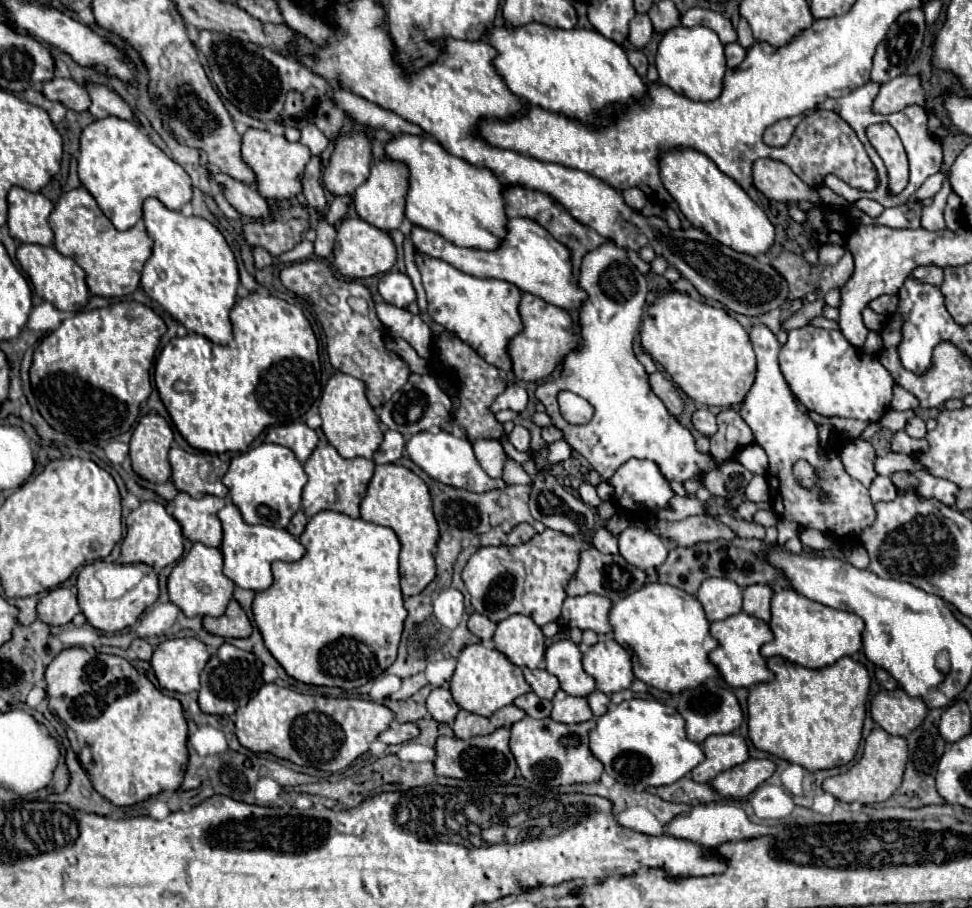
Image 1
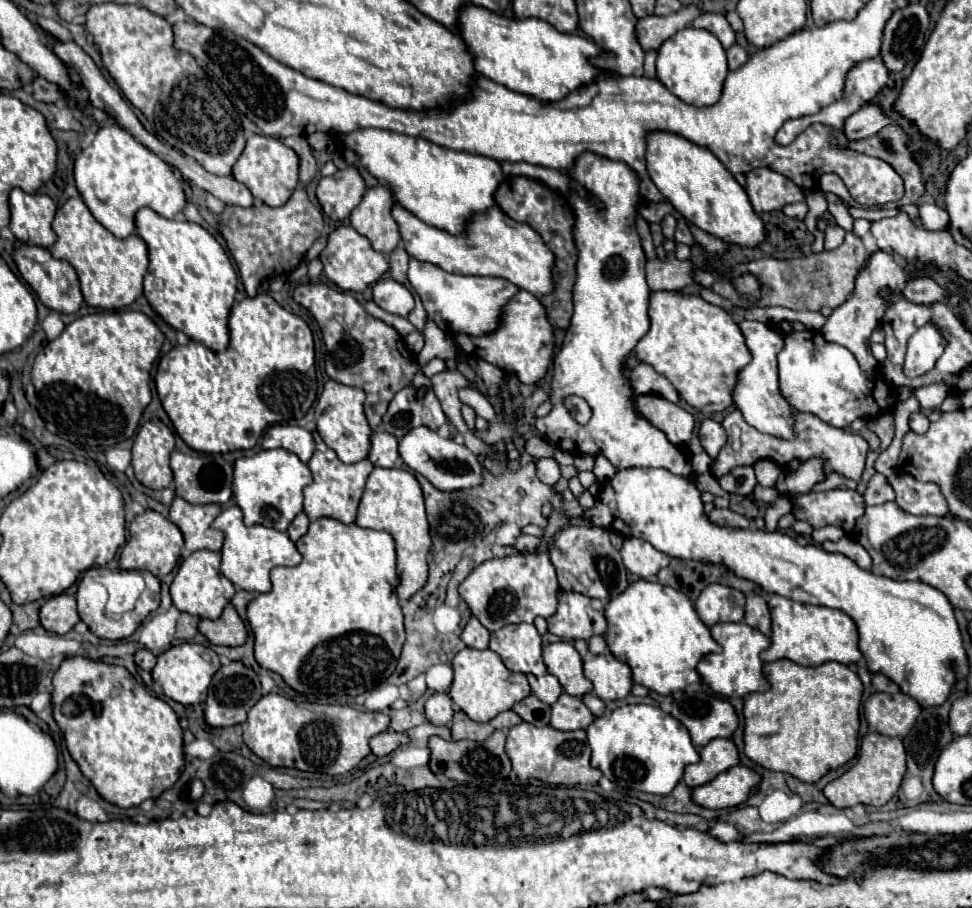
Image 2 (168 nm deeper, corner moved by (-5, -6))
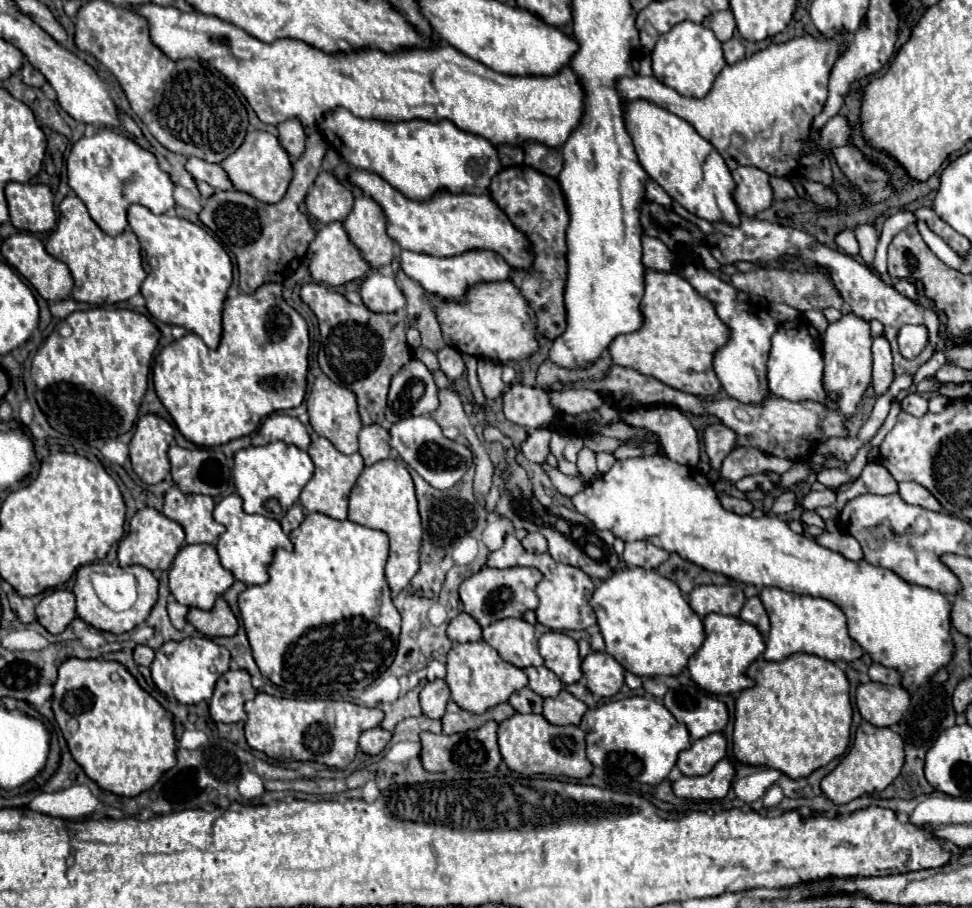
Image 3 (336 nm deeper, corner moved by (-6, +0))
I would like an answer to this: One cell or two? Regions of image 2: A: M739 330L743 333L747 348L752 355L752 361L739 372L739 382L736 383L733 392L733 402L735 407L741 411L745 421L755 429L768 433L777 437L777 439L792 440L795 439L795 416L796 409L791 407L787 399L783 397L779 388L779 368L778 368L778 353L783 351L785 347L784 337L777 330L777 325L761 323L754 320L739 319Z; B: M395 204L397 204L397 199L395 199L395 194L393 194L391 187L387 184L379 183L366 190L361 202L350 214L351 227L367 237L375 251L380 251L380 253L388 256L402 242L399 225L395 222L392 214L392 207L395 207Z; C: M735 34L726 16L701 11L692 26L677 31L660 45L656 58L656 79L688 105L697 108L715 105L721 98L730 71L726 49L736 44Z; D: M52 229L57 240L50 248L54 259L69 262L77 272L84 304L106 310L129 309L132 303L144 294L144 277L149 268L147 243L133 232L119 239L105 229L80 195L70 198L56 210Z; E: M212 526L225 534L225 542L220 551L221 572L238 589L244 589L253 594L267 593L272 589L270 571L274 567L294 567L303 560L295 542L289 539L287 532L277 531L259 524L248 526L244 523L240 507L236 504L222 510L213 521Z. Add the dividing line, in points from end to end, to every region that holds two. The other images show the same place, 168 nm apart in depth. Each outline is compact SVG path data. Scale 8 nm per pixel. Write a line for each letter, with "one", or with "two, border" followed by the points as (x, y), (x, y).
A: one
B: one
C: two, border (691, 26), (708, 30), (725, 50)
D: one
E: one

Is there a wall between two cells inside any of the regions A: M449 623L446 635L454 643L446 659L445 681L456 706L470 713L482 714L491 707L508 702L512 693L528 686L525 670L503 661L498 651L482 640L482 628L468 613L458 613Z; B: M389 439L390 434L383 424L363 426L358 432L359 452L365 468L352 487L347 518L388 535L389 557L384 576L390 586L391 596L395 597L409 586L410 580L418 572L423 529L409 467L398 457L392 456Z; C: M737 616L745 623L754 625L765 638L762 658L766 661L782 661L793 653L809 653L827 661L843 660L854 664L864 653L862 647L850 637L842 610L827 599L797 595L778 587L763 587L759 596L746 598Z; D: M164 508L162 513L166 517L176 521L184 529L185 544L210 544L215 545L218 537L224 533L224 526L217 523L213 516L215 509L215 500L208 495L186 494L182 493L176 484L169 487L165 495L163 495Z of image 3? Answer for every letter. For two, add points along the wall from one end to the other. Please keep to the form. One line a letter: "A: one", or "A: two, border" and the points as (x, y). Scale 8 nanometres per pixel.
A: two, border (481, 640), (467, 642), (454, 642)
B: two, border (392, 456), (377, 460), (365, 467)
C: two, border (759, 596), (761, 605), (770, 623), (766, 638)
D: one

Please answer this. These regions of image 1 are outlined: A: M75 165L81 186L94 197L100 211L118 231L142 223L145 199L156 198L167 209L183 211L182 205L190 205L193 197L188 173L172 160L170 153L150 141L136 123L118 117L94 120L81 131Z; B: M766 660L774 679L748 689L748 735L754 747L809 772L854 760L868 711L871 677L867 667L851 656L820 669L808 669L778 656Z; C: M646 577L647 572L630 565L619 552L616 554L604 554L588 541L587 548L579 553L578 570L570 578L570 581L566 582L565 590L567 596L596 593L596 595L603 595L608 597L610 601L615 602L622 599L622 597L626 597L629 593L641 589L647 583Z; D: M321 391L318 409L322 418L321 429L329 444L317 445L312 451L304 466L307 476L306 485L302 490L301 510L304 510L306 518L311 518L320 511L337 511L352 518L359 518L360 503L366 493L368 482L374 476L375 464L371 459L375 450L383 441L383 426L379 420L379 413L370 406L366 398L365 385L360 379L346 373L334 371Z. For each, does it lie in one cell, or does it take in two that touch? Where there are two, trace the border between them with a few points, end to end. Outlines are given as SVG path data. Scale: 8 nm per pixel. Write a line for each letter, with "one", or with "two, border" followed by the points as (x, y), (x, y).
A: one
B: one
C: one
D: two, border (328, 444), (346, 458), (353, 456), (370, 458)

